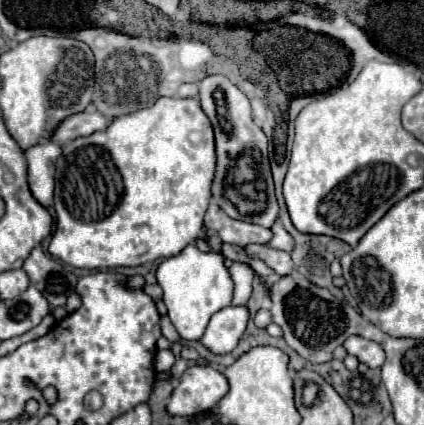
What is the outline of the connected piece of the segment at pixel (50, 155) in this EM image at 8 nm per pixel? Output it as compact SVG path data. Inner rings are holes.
M41 142L25 150L29 166L29 188L43 206L53 204L53 176L55 160L59 158L59 154L61 148L55 142Z

